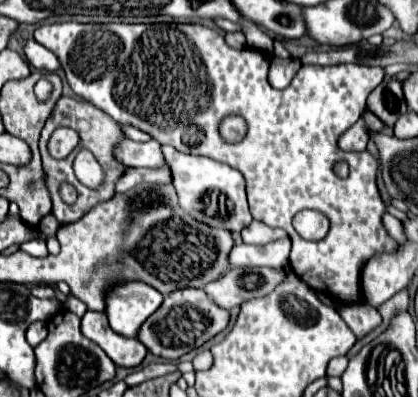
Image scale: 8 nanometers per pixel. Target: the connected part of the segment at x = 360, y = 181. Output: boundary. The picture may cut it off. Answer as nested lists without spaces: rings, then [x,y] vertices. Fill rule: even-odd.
[[[63,22],[63,24],[43,24],[35,30],[35,40],[39,44],[43,44],[45,48],[49,48],[61,62],[63,70],[65,70],[65,76],[67,76],[67,82],[69,86],[73,88],[73,92],[77,96],[81,96],[83,100],[91,102],[93,106],[97,106],[99,110],[103,110],[105,114],[109,114],[117,124],[129,124],[129,126],[135,126],[143,132],[147,132],[151,138],[155,138],[157,142],[161,144],[169,144],[173,148],[177,148],[179,152],[187,152],[187,154],[199,154],[199,156],[209,156],[213,160],[219,160],[219,162],[225,162],[233,168],[237,168],[243,176],[245,176],[245,182],[247,182],[247,200],[249,200],[249,208],[251,208],[251,214],[255,220],[261,220],[263,224],[267,226],[273,226],[273,228],[283,228],[291,242],[293,242],[293,248],[291,248],[291,268],[293,272],[309,286],[313,288],[315,292],[321,292],[321,294],[327,294],[343,304],[357,304],[361,302],[361,264],[369,262],[369,258],[373,258],[375,254],[383,254],[383,252],[393,252],[397,250],[397,242],[387,234],[381,218],[383,214],[387,212],[387,204],[383,202],[381,194],[379,194],[379,188],[377,188],[377,170],[379,170],[379,160],[369,154],[367,150],[363,152],[343,152],[339,146],[337,146],[337,138],[341,136],[343,130],[347,130],[349,126],[353,126],[363,110],[365,110],[365,100],[369,96],[369,92],[383,82],[383,70],[381,68],[373,68],[373,66],[363,66],[363,64],[337,64],[337,66],[301,66],[297,76],[291,80],[291,84],[283,90],[277,90],[273,88],[269,82],[267,82],[267,70],[269,70],[269,64],[271,64],[271,56],[267,52],[261,52],[257,48],[231,48],[227,42],[225,42],[225,36],[219,32],[219,30],[213,30],[213,28],[207,28],[203,24],[177,24],[177,22],[171,22],[171,24],[77,24],[77,22]],[[225,116],[241,116],[245,122],[247,122],[247,134],[243,136],[241,142],[225,142],[219,134],[219,124]],[[339,160],[347,160],[349,162],[349,178],[337,178],[335,172],[333,172],[333,164],[339,162]],[[305,208],[313,208],[313,210],[319,210],[323,212],[325,216],[329,216],[331,220],[331,228],[329,228],[329,234],[321,240],[321,242],[307,242],[303,240],[295,228],[291,226],[291,220],[293,216],[299,212],[299,210],[305,210]]]

